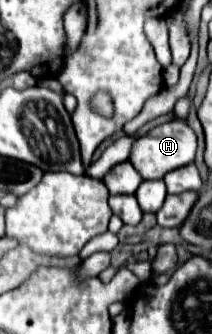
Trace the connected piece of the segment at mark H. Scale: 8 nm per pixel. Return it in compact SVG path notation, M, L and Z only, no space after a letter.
M170 120L166 124L152 128L146 136L138 138L132 144L132 152L130 152L128 160L144 180L160 180L160 178L164 178L166 172L194 162L194 154L196 154L196 134L194 134L194 130L182 120Z

